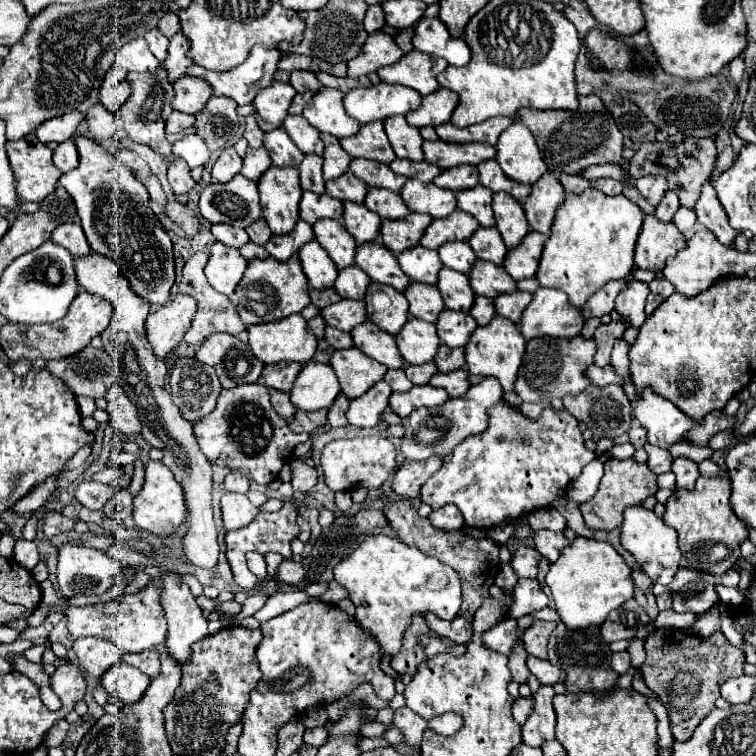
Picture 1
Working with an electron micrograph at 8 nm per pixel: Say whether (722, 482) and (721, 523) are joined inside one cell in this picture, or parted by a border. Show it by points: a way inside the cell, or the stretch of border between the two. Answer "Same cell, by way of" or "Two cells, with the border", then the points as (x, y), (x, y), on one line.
Same cell, by way of (706, 506)

